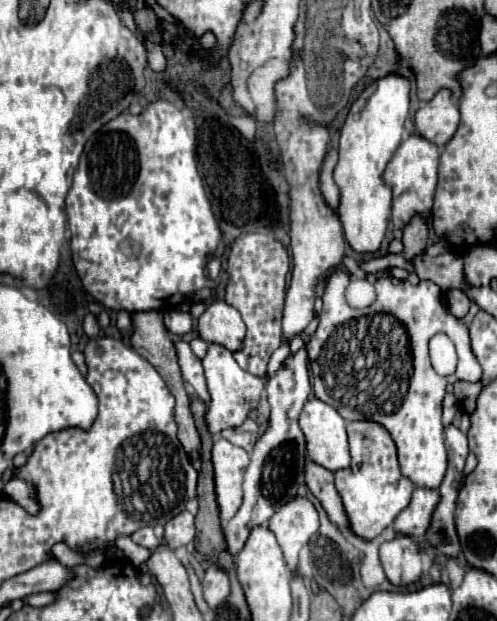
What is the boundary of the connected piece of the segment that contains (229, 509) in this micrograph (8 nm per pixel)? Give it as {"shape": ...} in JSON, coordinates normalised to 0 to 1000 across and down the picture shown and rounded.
{"shape":[[[441,705],[425,725],[425,744],[433,757],[433,795],[441,834],[445,841],[457,841],[473,831],[489,805],[485,779],[489,779],[489,757],[497,754],[501,744],[501,731],[489,721],[469,718],[453,705]]]}

